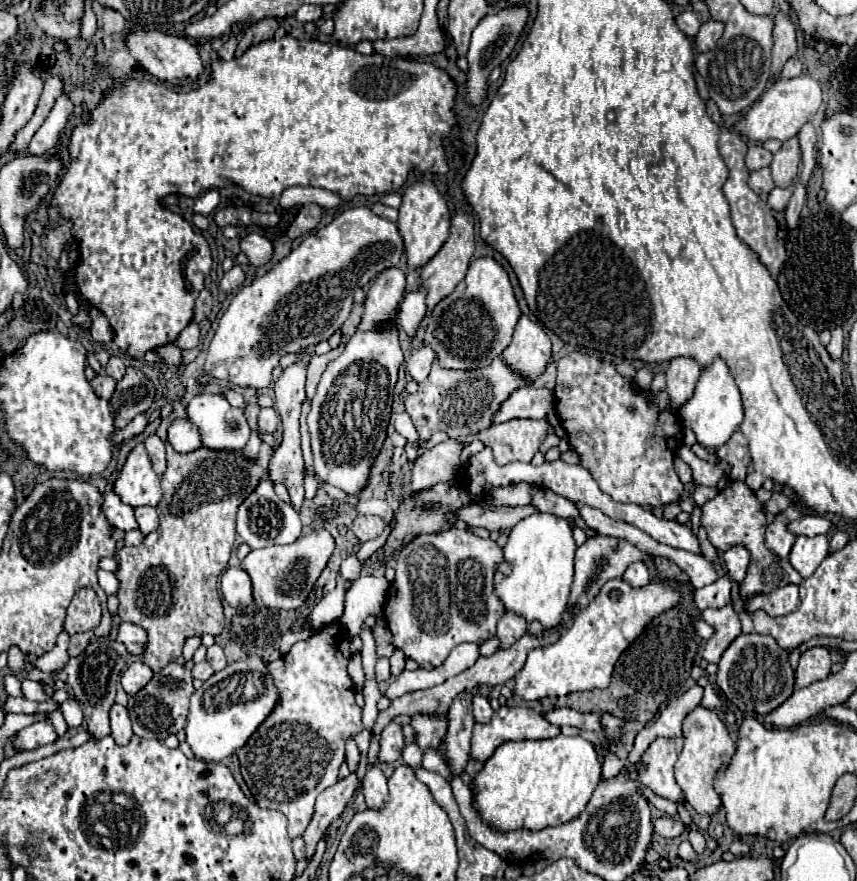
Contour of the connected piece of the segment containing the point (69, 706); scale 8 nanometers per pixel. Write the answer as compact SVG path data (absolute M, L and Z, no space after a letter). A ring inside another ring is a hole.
M68 698L66 702L62 702L60 710L62 710L62 714L64 714L64 718L66 718L66 722L68 722L70 728L78 728L82 724L84 716L82 716L80 704L74 698Z

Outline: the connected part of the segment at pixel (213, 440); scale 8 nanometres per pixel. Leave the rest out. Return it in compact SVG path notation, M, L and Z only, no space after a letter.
M198 394L192 398L192 402L186 408L188 418L200 428L202 444L210 450L224 450L224 452L238 452L242 450L250 440L250 426L246 422L246 416L242 408L234 408L228 404L228 400L220 394Z

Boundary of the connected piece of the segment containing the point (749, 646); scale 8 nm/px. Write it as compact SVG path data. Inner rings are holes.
M740 634L722 654L718 662L718 686L726 698L736 704L748 716L764 716L776 710L794 692L794 672L788 664L788 652L784 652L772 636Z

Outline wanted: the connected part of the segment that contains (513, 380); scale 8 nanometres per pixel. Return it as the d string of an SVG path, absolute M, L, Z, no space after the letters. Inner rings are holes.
M496 358L490 366L472 372L444 370L434 362L432 372L420 384L418 394L406 398L406 412L410 414L422 440L428 440L438 430L450 432L450 436L478 434L492 426L492 412L500 408L500 400L520 386L524 386L524 380L520 380L520 376L516 376L512 368L502 362L502 358Z

